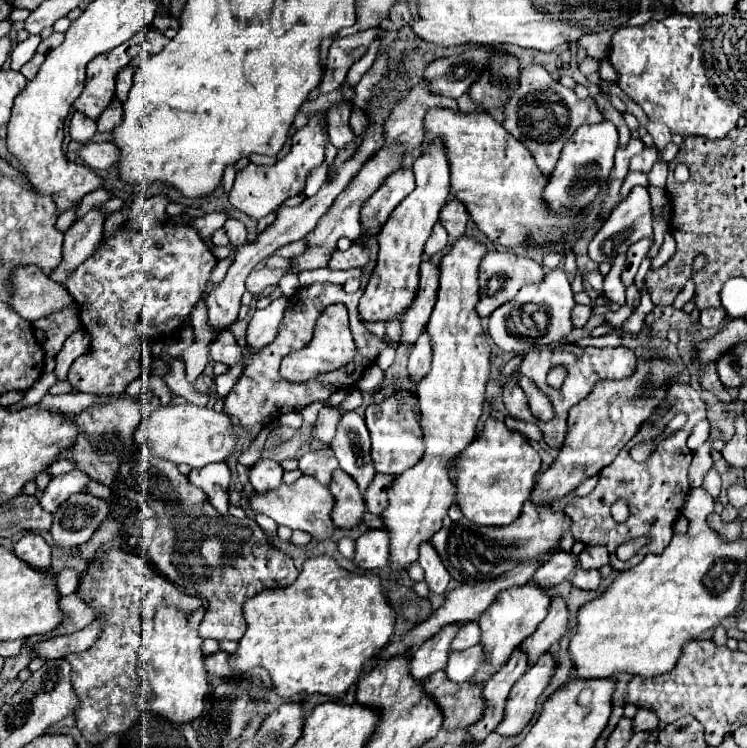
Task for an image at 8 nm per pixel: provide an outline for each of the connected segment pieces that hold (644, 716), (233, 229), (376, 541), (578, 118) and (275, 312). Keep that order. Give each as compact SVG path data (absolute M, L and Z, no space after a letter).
M638 710L632 720L632 732L652 732L658 728L658 718L652 710Z
M230 218L230 220L226 220L224 228L226 228L226 234L228 234L228 238L230 238L230 244L232 244L232 246L242 246L242 244L246 242L248 232L246 232L246 228L244 228L244 224L242 224L242 222L238 222L238 220Z
M368 530L354 542L352 562L360 570L374 570L388 566L388 532L386 530Z
M532 64L520 72L518 88L504 106L504 128L530 150L540 172L544 174L550 174L556 168L564 142L576 132L578 126L602 120L604 116L592 98L580 100L574 90L554 80L540 64Z
M282 296L274 300L268 308L254 312L246 334L246 342L248 342L248 348L252 348L252 352L258 352L260 348L264 348L276 338L278 326L286 308L288 308L288 298Z

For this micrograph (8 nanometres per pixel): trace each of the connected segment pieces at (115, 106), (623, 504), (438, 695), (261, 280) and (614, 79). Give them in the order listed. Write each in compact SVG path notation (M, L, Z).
M114 98L112 104L108 104L108 108L96 120L98 132L110 132L120 122L120 118L122 118L122 102Z
M618 500L618 502L612 504L612 518L616 522L624 522L628 518L628 514L630 514L630 510L628 510L628 502L626 500Z
M444 672L432 674L424 684L424 692L434 698L444 716L442 728L458 730L474 724L484 712L484 700L480 698L480 684L456 684L444 676Z
M258 268L252 270L252 274L246 280L246 290L252 296L260 296L264 290L268 290L270 286L278 286L280 278L286 274L286 270L268 270L268 268Z
M605 60L601 63L599 74L600 77L607 82L614 84L618 83L618 73L608 60Z

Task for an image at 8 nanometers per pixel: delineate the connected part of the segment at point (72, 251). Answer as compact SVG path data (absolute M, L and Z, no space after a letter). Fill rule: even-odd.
M94 208L88 212L82 220L74 222L70 230L64 234L64 250L62 250L62 262L60 266L50 274L50 278L58 284L66 284L68 276L72 270L76 270L88 256L94 254L96 244L100 242L102 236L102 224L104 224L104 214L100 208Z

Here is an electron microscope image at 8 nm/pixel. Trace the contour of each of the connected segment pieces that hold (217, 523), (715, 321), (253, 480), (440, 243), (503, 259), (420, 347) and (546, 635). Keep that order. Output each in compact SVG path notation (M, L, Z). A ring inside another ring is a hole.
M120 394L118 398L96 404L92 408L86 408L72 416L72 422L78 426L78 438L68 452L62 452L60 458L70 460L76 464L76 470L90 476L90 480L96 480L112 490L116 498L130 498L136 504L146 504L154 510L156 518L156 532L148 544L148 556L152 564L158 568L160 574L164 574L174 584L192 584L194 590L198 590L208 600L206 616L198 628L202 638L214 638L214 640L240 640L246 632L246 622L242 614L242 604L250 598L260 594L266 588L286 588L290 586L298 570L294 568L292 560L276 550L274 546L266 544L264 532L252 518L234 518L234 516L220 516L212 504L208 504L208 498L200 488L190 484L186 476L178 472L178 466L150 456L148 452L142 452L134 442L134 432L138 424L142 422L142 414L138 410L138 400Z
M708 308L708 310L702 310L700 312L700 324L704 328L716 328L718 324L722 324L724 320L724 308Z
M262 458L248 468L248 482L256 492L266 492L282 484L282 466L274 460Z
M436 222L434 228L432 228L432 234L430 234L430 238L424 246L424 252L428 256L434 256L438 250L442 250L446 246L446 242L448 242L448 232L444 230L444 226L440 222Z
M488 252L480 262L480 302L476 304L478 314L490 316L498 306L512 300L518 290L526 284L536 284L544 278L542 264L526 256L516 256L512 252ZM492 276L500 278L500 290L488 296L486 284Z
M424 330L418 338L418 342L414 344L414 350L410 354L410 362L408 362L408 378L418 384L418 380L422 380L428 374L430 368L430 360L432 360L432 348L430 348L430 336Z
M554 598L546 618L540 622L536 632L520 644L520 650L528 656L528 666L536 664L538 658L552 648L554 642L558 642L566 630L568 630L570 614L566 610L566 602L562 598Z

